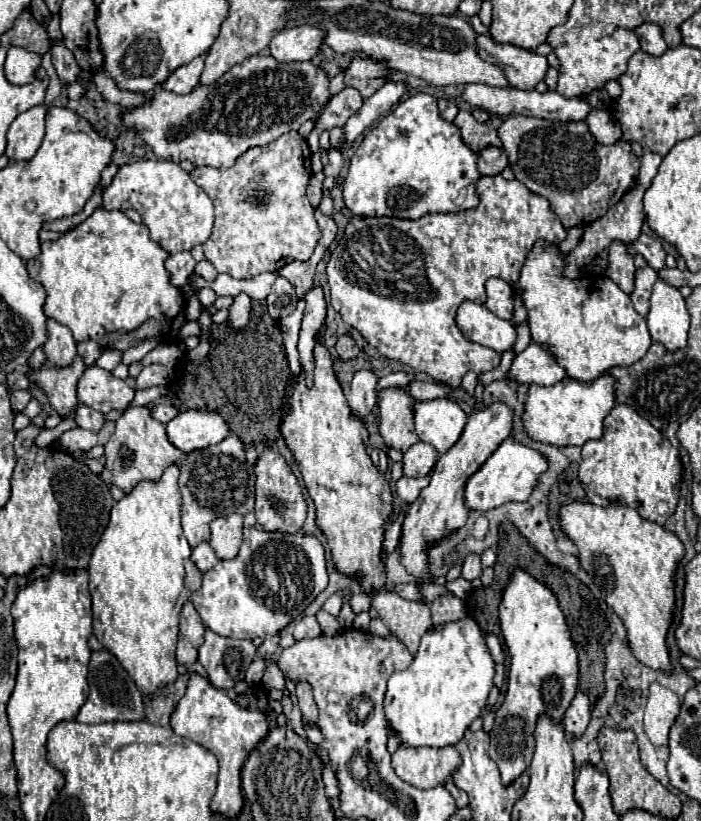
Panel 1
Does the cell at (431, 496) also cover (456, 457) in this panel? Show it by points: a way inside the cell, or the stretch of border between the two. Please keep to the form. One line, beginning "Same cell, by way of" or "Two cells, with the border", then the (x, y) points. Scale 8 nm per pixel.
Same cell, by way of (442, 478)

